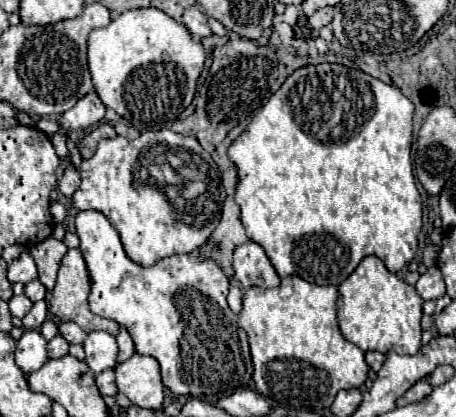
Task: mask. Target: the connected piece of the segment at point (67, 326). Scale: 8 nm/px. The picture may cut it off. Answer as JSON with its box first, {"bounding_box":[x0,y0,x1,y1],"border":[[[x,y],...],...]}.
{"bounding_box":[58,321,86,343],"border":[[[68,321],[68,323],[60,323],[58,325],[58,333],[68,341],[68,343],[82,343],[86,339],[86,331],[82,331],[76,323]]]}

